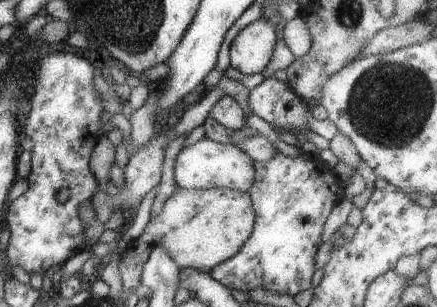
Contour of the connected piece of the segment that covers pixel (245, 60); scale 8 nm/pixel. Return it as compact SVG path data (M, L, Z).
M260 17L241 28L229 45L229 66L241 74L261 73L275 46L276 24Z

